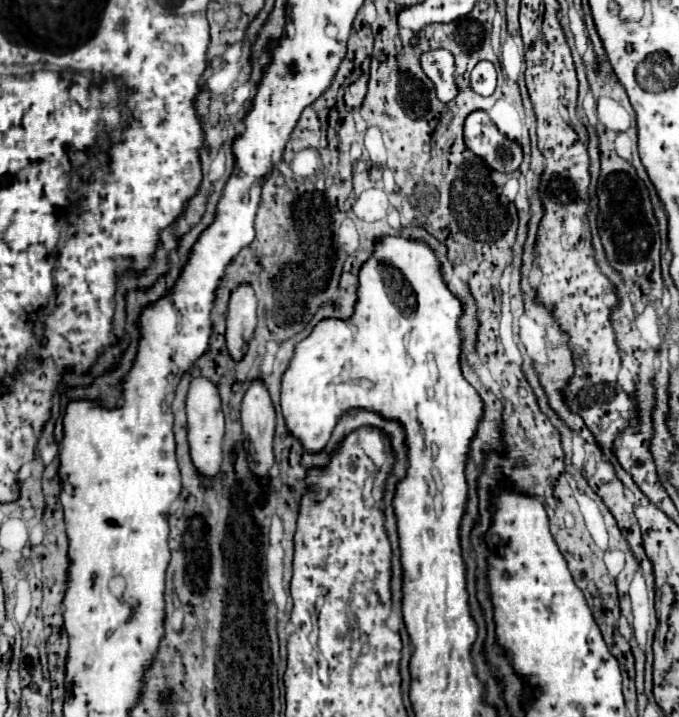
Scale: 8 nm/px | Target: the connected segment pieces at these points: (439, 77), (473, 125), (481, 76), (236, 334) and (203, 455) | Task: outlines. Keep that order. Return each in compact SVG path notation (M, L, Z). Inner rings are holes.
M430 51L430 53L424 53L420 55L420 63L426 65L426 75L430 77L431 81L434 83L436 94L440 101L450 101L452 97L456 97L458 89L456 89L456 83L452 79L452 71L454 71L454 65L450 65L450 69L446 71L446 61L432 61L436 57L436 53L440 51ZM444 65L444 69L442 69Z
M474 111L464 127L464 141L466 141L466 147L480 159L484 159L488 163L488 167L492 167L494 171L500 171L500 173L512 173L520 167L522 163L522 147L520 143L516 141L508 141L498 129L496 133L482 133L478 129L482 129L482 111ZM470 121L470 125L468 125Z
M480 61L470 75L470 87L478 95L492 95L497 85L497 71L490 61Z
M240 285L230 295L228 323L226 323L226 345L232 359L240 361L248 349L248 341L256 329L256 295L250 285Z
M204 377L192 379L190 391L188 391L188 401L186 401L186 413L188 413L188 445L190 445L192 463L206 481L212 481L220 473L222 437L224 437L224 415L220 409L218 389L212 381L208 381Z

